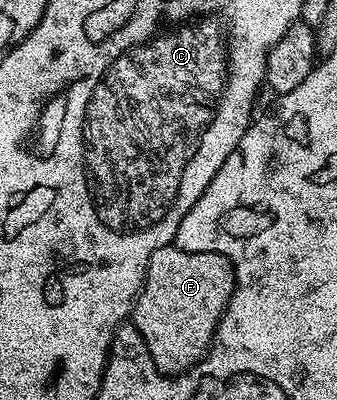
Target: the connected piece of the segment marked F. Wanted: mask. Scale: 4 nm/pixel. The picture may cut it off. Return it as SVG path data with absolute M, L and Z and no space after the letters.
M173 244L152 253L146 279L134 302L130 319L145 341L153 363L161 373L177 376L198 364L213 344L215 329L234 293L235 273L231 261L218 252L188 252Z

